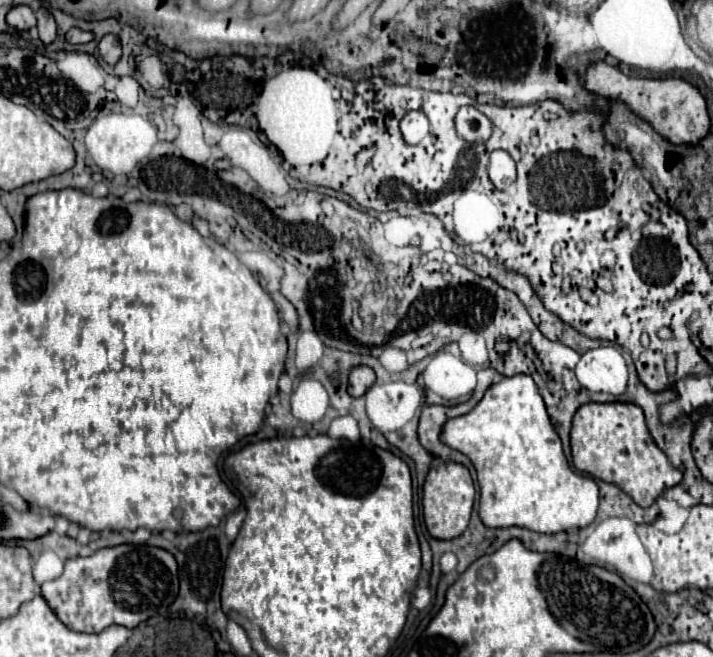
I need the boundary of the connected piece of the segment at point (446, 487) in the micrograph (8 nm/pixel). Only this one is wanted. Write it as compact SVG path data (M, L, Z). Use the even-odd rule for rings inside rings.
M442 463L440 467L430 469L426 483L424 483L424 521L432 537L436 539L454 539L464 533L470 521L472 505L474 505L476 489L470 471L460 463Z

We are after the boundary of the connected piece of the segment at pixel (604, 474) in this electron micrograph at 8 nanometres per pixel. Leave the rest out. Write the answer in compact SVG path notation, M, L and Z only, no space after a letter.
M586 403L572 421L572 461L574 467L596 479L616 483L640 507L650 507L664 489L680 483L680 471L668 461L648 433L644 413L634 403Z

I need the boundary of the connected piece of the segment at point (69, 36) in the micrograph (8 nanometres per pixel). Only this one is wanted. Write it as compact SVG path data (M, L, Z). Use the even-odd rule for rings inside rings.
M72 27L72 29L66 33L66 41L68 41L68 43L88 43L88 41L92 41L92 39L94 39L92 33L82 31L82 29L76 29L76 27Z

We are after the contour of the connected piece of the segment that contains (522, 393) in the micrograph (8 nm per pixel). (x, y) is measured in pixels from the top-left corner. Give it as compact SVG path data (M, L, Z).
M514 375L514 377L504 377L500 383L492 385L492 389L488 389L488 393L482 397L482 401L476 405L476 409L472 409L472 413L466 413L464 417L456 417L452 421L448 421L448 425L444 425L444 443L450 445L452 449L458 449L462 451L464 455L470 457L470 461L474 463L476 467L476 473L478 473L478 485L480 485L480 519L486 527L524 527L524 529L530 529L530 531L536 531L536 533L548 533L548 535L554 535L554 533L560 533L560 531L568 531L572 527L588 527L594 517L596 517L596 511L598 511L598 485L592 477L586 477L586 475L580 475L580 473L574 473L566 461L566 455L562 451L562 441L548 417L548 411L546 411L546 403L534 383L534 379L530 375Z

